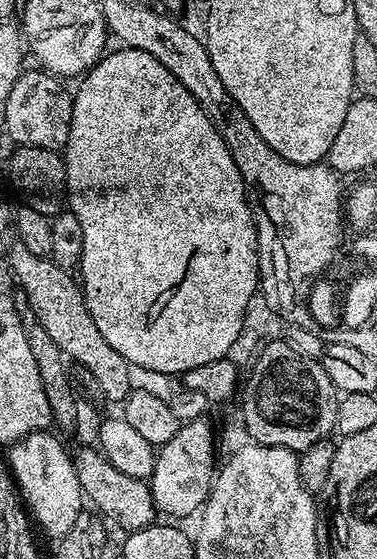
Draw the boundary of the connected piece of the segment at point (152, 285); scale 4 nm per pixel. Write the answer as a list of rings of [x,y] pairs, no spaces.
[[[117,48],[114,54],[106,53],[100,62],[96,62],[80,82],[81,87],[73,94],[70,136],[63,151],[66,166],[64,193],[67,195],[68,209],[79,216],[79,224],[83,227],[83,260],[79,267],[79,281],[100,335],[131,367],[150,370],[153,374],[180,376],[191,368],[199,368],[199,364],[211,364],[211,360],[226,357],[228,348],[238,339],[239,330],[243,327],[247,302],[251,294],[258,291],[255,211],[245,199],[247,184],[236,168],[227,144],[203,114],[203,108],[196,103],[191,92],[187,92],[183,84],[148,52]]]

